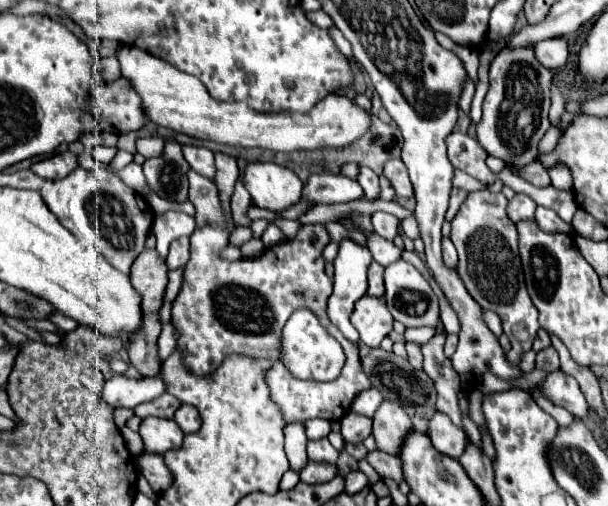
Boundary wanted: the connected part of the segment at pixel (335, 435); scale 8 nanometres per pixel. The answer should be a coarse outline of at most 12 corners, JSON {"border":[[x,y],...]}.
{"border":[[331,421],[327,439],[337,451],[345,441],[341,435],[341,421]]}

